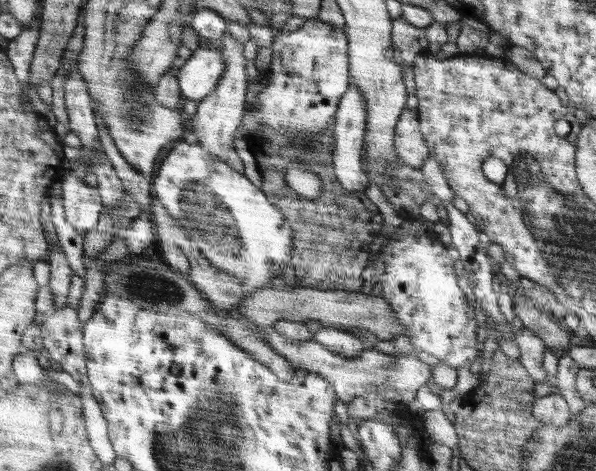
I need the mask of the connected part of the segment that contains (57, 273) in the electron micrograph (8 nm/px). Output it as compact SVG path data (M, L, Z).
M53 246L49 251L50 281L49 288L53 290L54 306L53 311L67 308L67 297L70 291L71 277L73 271L69 268L67 257L61 247Z

